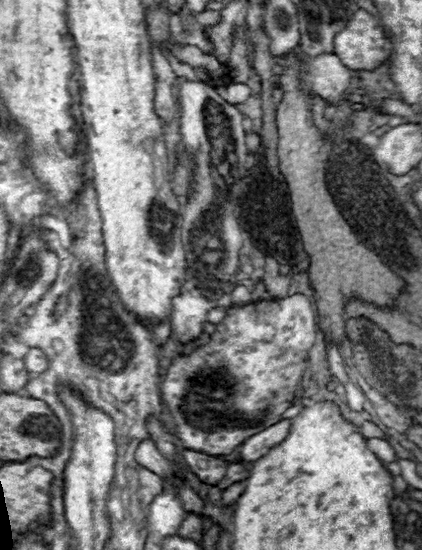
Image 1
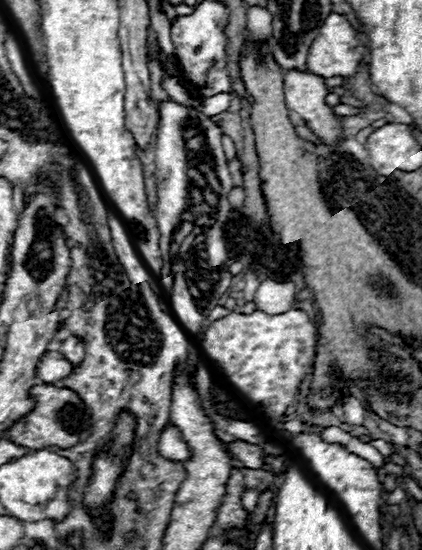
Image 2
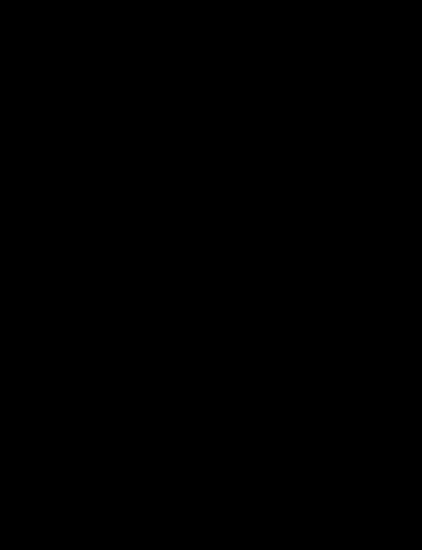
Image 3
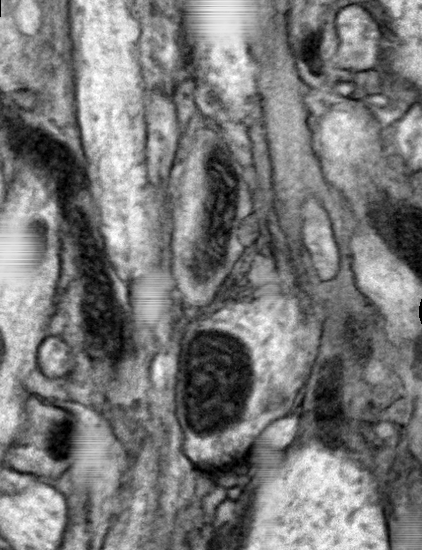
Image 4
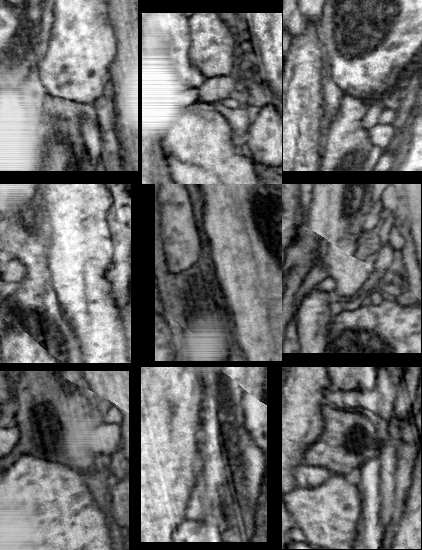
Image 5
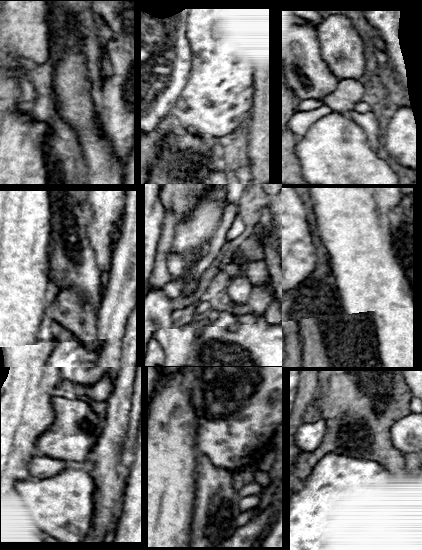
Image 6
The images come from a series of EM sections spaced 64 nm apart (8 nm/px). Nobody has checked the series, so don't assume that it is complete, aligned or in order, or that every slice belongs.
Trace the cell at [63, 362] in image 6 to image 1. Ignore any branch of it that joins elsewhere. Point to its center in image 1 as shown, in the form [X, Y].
[35, 362]

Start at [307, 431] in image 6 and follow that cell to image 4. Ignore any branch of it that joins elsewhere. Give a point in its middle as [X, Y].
[279, 436]

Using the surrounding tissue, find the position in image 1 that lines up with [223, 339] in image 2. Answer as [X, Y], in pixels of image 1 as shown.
[235, 328]

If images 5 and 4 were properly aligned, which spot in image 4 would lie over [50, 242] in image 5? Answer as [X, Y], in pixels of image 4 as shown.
[78, 73]

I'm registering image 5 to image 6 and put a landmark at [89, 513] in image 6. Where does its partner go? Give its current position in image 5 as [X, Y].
[362, 529]

